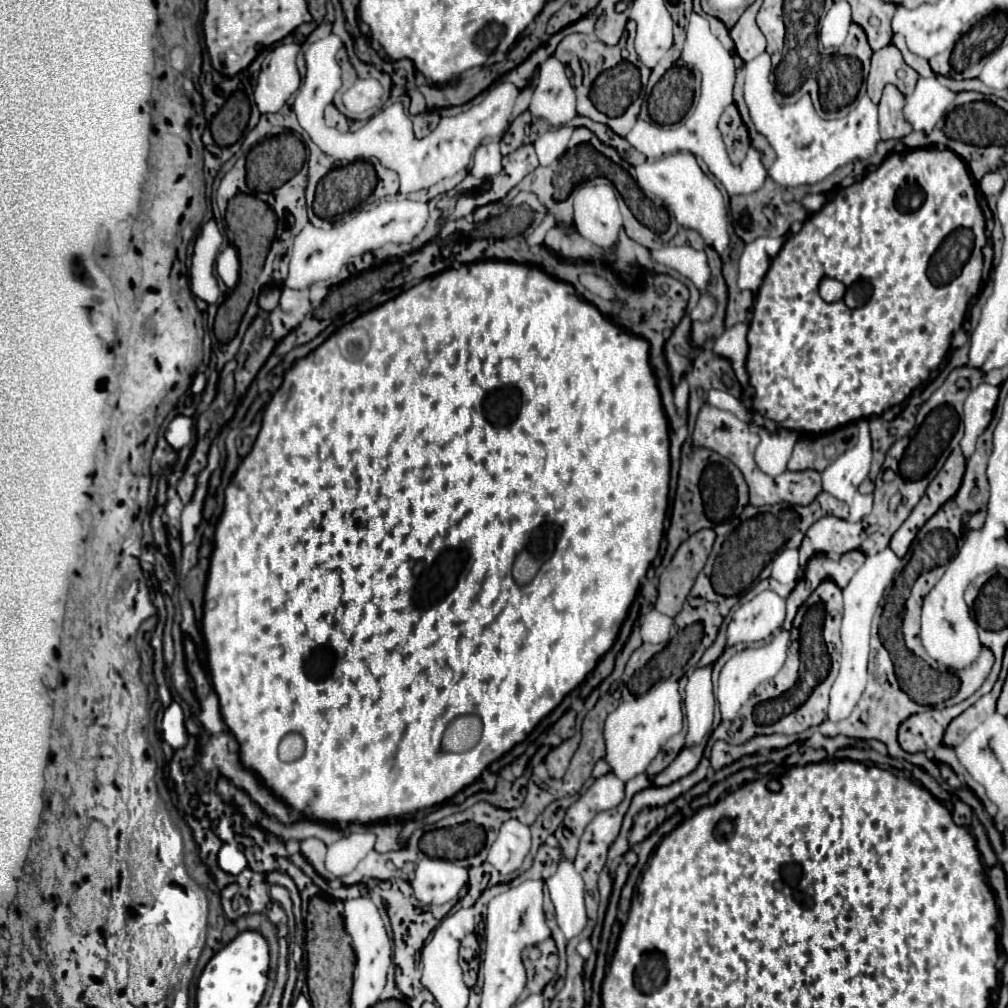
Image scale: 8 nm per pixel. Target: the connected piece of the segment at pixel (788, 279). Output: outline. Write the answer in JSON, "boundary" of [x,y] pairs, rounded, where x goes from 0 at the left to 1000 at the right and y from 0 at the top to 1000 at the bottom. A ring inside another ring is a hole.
{"boundary":[[[914,147],[914,149],[902,149],[898,153],[884,153],[878,157],[878,161],[864,173],[860,173],[854,181],[844,183],[842,187],[834,188],[830,194],[826,194],[813,210],[805,212],[795,228],[781,236],[777,242],[775,250],[771,256],[765,260],[765,266],[751,290],[749,304],[747,304],[747,315],[743,321],[743,351],[741,351],[741,371],[743,371],[743,381],[749,385],[747,393],[747,407],[753,409],[757,415],[767,417],[773,425],[787,427],[793,431],[818,431],[818,427],[830,427],[830,423],[838,423],[842,419],[850,419],[854,415],[866,415],[874,413],[882,405],[894,401],[910,383],[914,383],[926,365],[932,363],[932,359],[938,355],[945,331],[953,325],[961,298],[971,290],[971,280],[973,280],[973,270],[975,270],[975,252],[973,246],[979,242],[977,234],[977,216],[969,200],[969,188],[967,183],[961,175],[959,165],[955,159],[945,153],[943,149],[928,149],[928,147]],[[816,276],[828,276],[836,280],[838,284],[846,284],[848,280],[858,280],[864,284],[864,294],[862,298],[848,306],[842,308],[838,300],[826,300],[820,302],[813,294],[813,282]]]}

